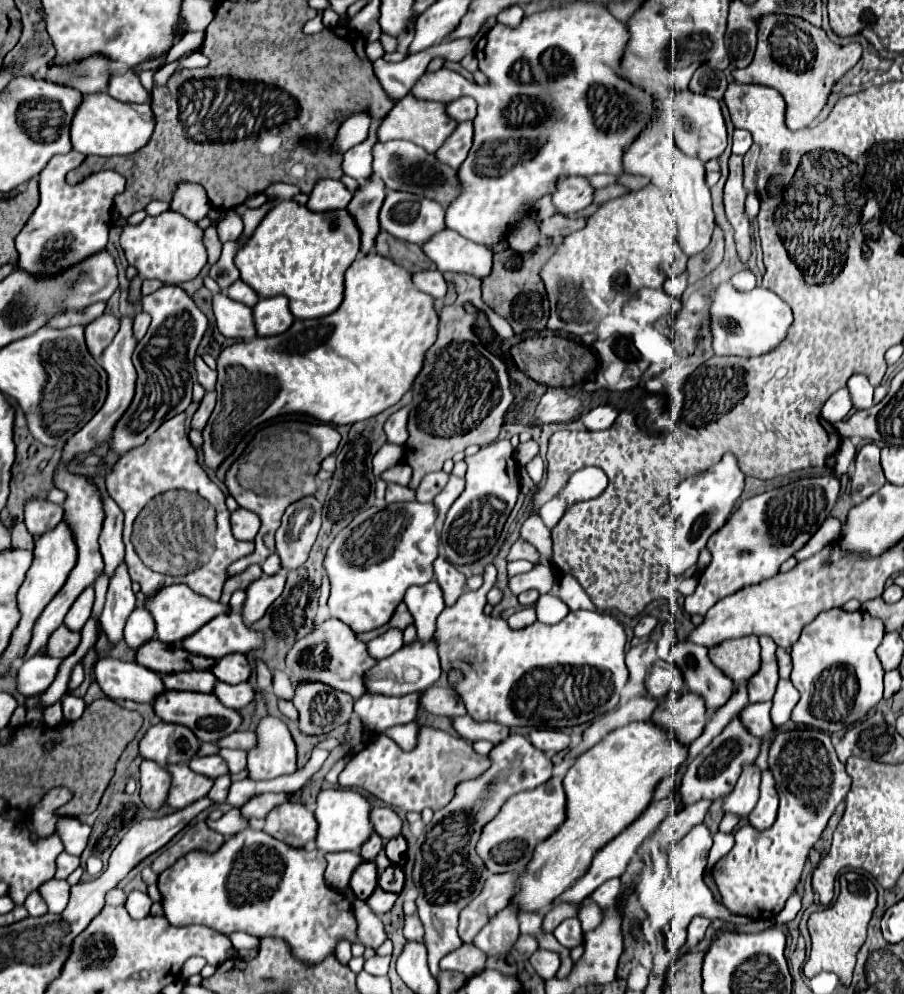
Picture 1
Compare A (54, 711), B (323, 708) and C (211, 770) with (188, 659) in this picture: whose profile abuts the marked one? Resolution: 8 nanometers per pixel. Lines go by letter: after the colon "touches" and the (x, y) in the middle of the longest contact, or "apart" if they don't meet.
A: apart
B: apart
C: apart

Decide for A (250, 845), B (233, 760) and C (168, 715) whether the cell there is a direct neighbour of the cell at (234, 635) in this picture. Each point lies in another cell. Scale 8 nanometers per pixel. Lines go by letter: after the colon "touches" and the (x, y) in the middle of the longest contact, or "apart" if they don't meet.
A: apart
B: apart
C: apart

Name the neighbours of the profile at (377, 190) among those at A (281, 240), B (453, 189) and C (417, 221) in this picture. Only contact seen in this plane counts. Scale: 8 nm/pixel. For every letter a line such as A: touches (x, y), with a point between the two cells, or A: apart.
A: touches (357, 226)
B: touches (381, 180)
C: touches (379, 210)

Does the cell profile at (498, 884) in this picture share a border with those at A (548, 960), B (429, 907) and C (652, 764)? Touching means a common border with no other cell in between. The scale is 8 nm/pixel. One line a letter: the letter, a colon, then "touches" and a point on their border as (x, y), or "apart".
A: apart
B: touches (466, 906)
C: touches (518, 886)

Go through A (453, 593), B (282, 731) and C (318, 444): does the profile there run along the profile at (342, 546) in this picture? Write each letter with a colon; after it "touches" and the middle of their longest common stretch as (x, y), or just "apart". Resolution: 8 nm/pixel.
A: touches (432, 564)
B: apart
C: apart

